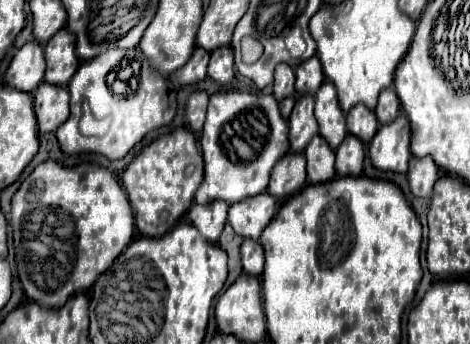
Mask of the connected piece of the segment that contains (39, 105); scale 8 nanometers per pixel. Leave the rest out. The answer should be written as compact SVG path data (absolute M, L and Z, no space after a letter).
M41 82L33 92L33 104L39 132L55 132L69 116L69 92L65 86Z

